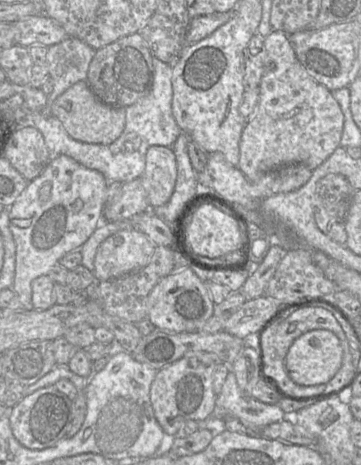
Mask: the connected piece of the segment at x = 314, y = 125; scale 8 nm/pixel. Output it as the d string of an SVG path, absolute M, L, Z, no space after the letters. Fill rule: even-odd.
M272 30L264 38L264 73L259 85L259 102L255 114L246 122L240 139L238 168L249 181L259 179L267 171L289 164L304 164L310 170L320 166L340 146L344 115L332 91L317 82L298 60L283 31Z

